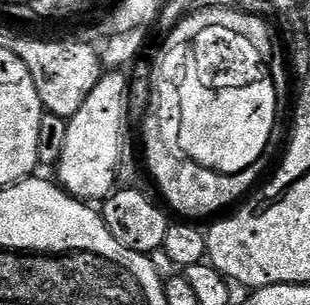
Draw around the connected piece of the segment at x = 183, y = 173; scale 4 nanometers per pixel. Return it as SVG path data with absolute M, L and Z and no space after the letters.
M146 125L144 129L145 146L143 142L143 162L144 165L148 167L148 177L150 174L150 176L153 177L154 184L161 189L161 194L165 197L166 202L164 202L164 205L168 207L170 211L173 209L174 212L177 213L177 216L180 216L182 219L201 220L197 218L205 218L208 214L213 214L212 216L220 215L222 213L221 202L225 206L230 205L229 207L232 207L238 200L244 199L246 195L262 181L262 167L256 165L247 168L243 172L235 172L234 177L228 177L227 180L221 182L215 177L215 171L200 169L196 167L195 164L191 164L188 160L171 156L171 152L167 152L163 136L159 136L159 132L155 132L153 126Z

